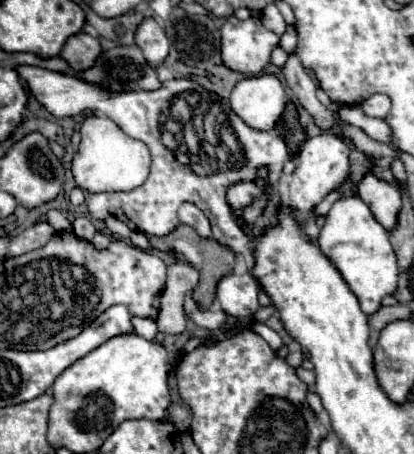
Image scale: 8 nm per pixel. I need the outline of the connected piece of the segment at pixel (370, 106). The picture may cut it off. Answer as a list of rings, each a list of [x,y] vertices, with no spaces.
[[[376,93],[362,103],[362,109],[364,109],[366,115],[386,117],[386,113],[390,111],[390,97],[386,97],[384,93]]]

